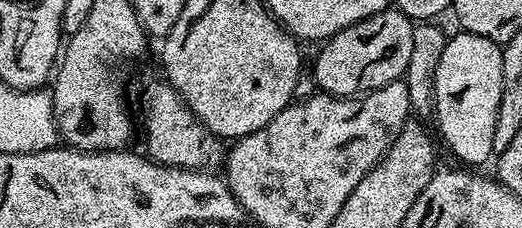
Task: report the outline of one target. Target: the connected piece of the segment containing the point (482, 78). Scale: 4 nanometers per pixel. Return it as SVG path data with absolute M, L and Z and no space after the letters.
M458 32L458 35L447 37L446 39L446 47L444 48L444 52L440 52L440 64L436 64L436 76L434 77L434 113L432 115L432 122L435 122L436 125L438 125L438 134L437 137L440 139L442 137L442 142L444 145L447 146L448 149L451 150L452 153L455 154L456 157L459 158L462 162L467 162L465 164L467 167L470 168L480 168L476 166L482 166L485 164L486 161L491 161L492 155L494 154L494 149L492 148L492 136L496 133L496 116L498 115L498 109L500 108L500 100L502 99L502 46L499 45L499 43L493 42L492 40L488 40L484 36L476 36L475 34L467 34L465 32Z

